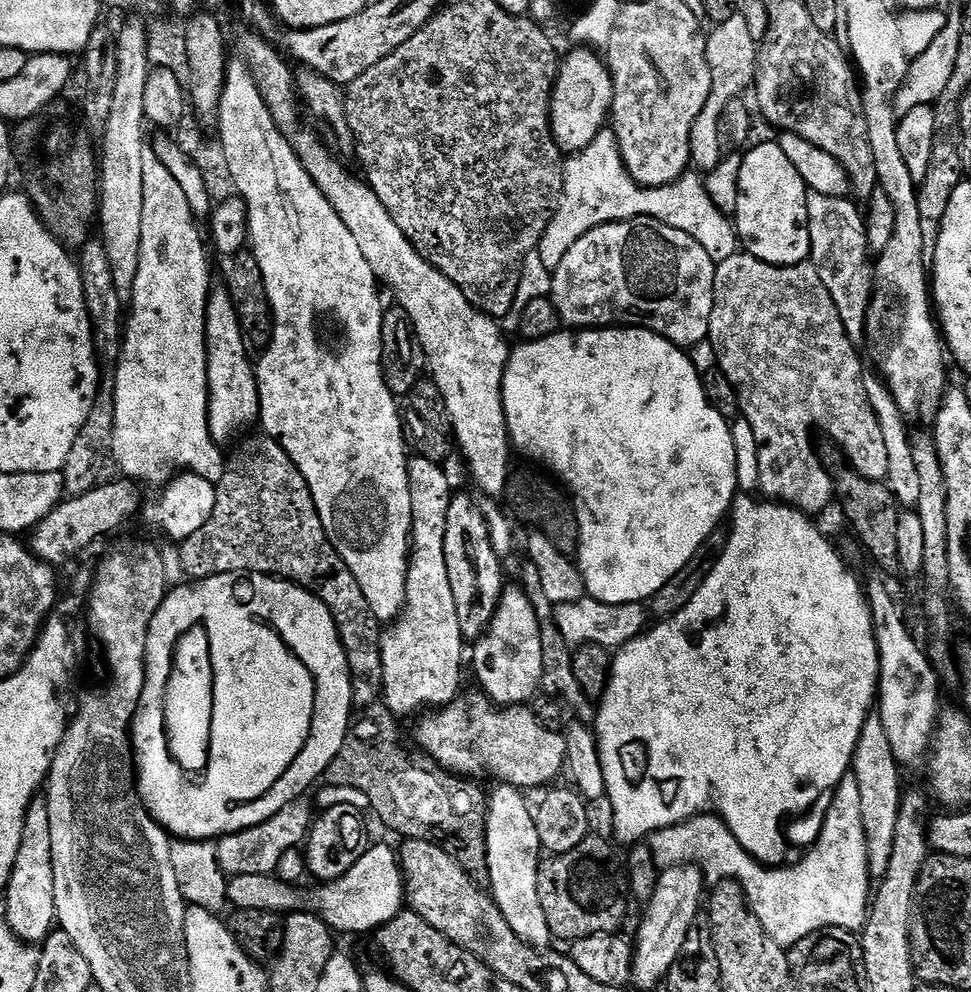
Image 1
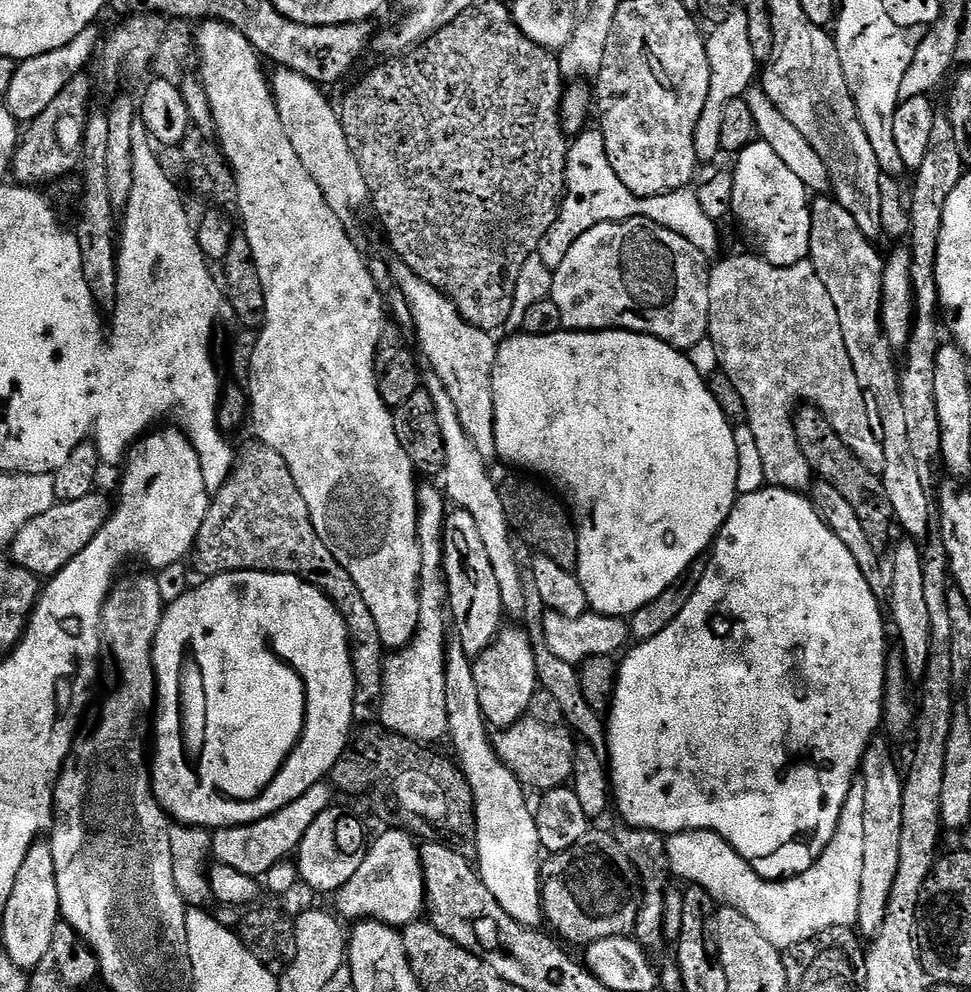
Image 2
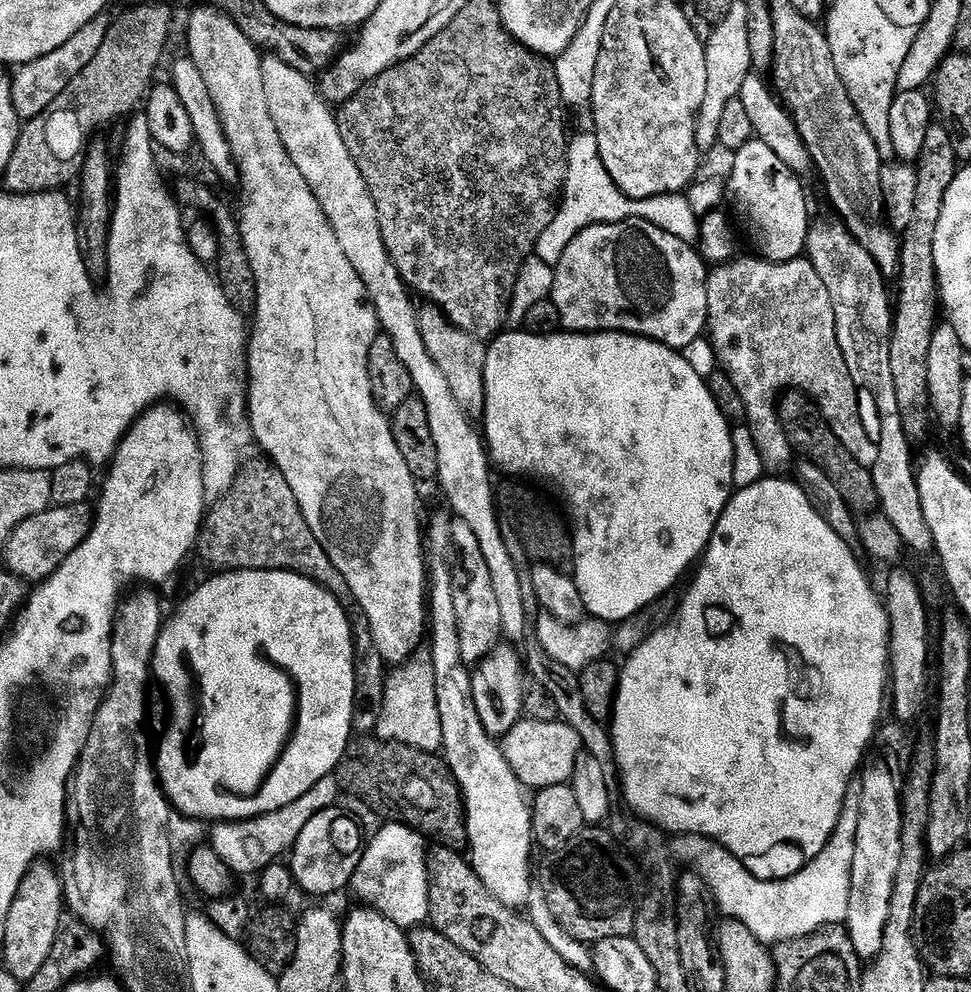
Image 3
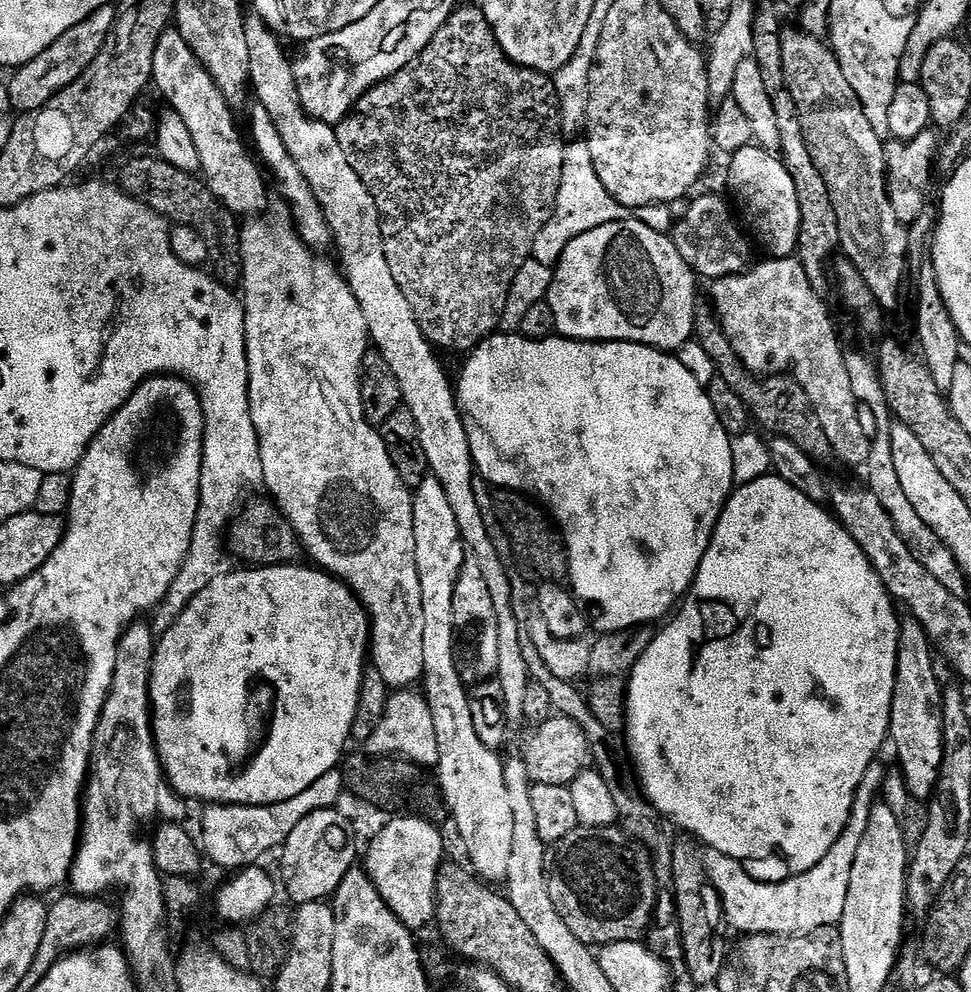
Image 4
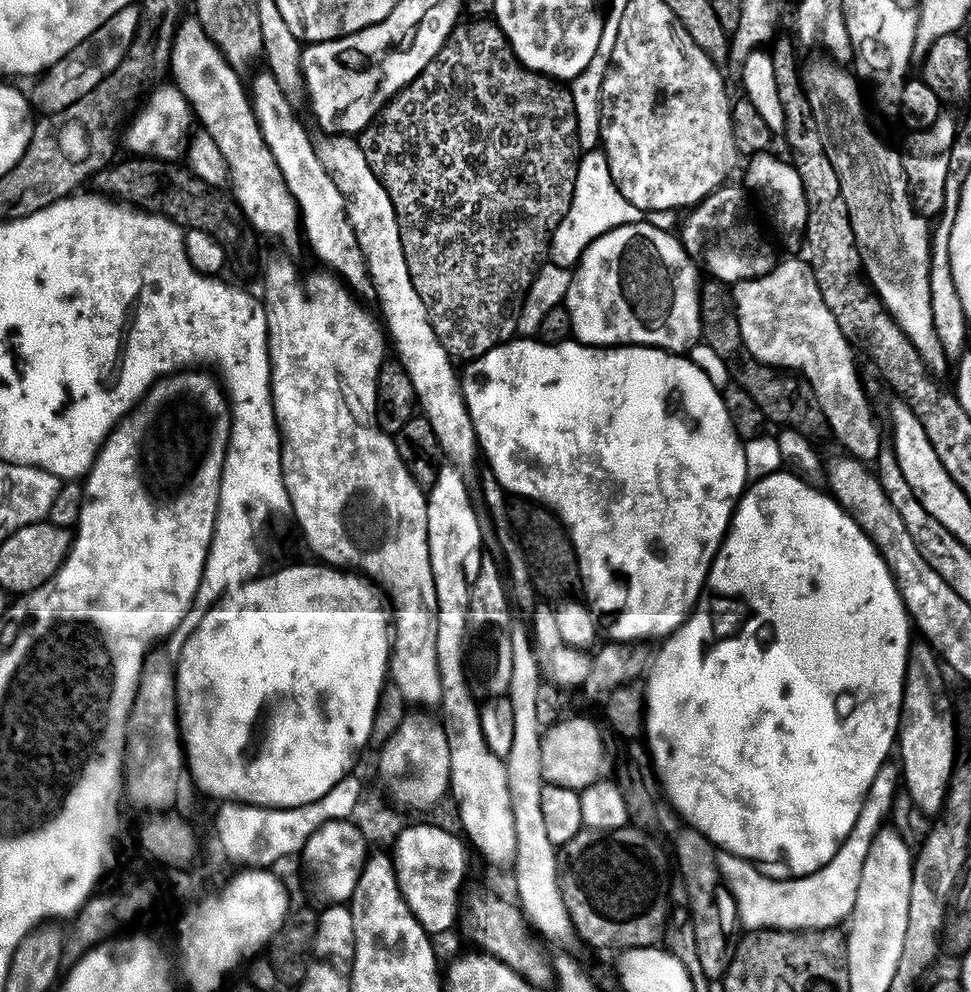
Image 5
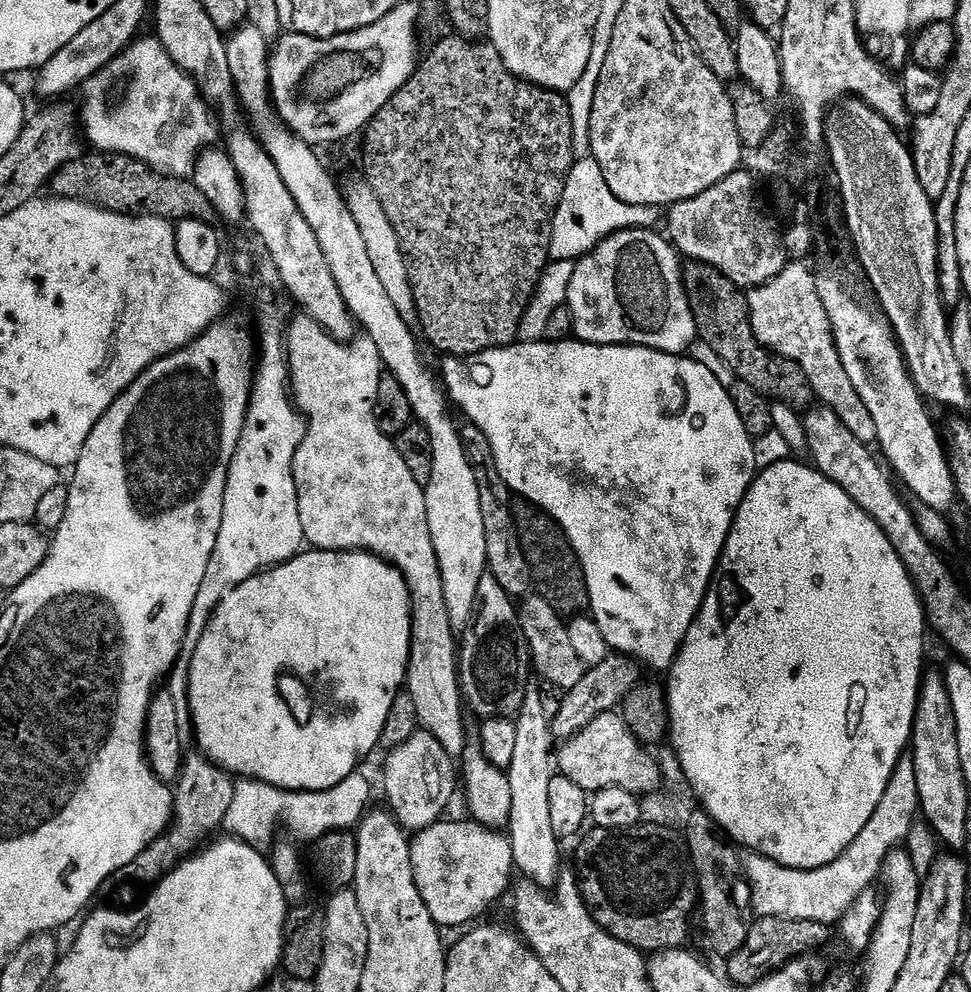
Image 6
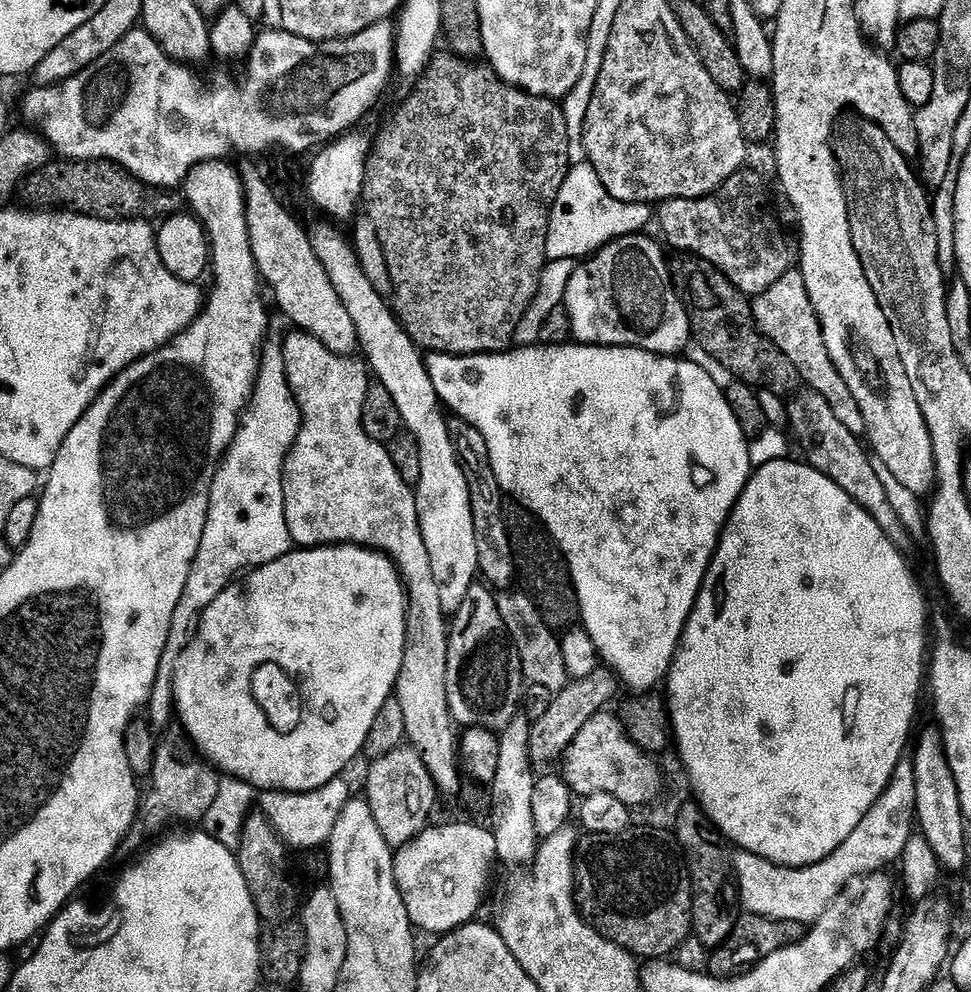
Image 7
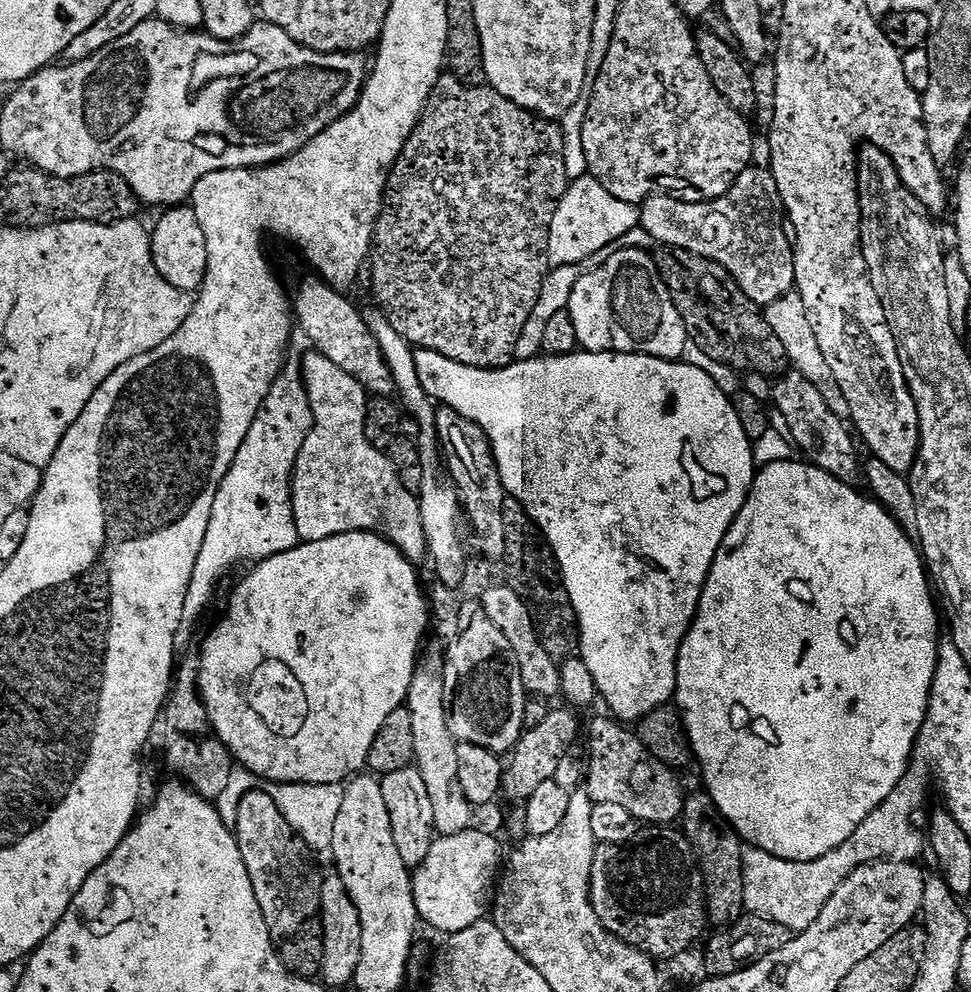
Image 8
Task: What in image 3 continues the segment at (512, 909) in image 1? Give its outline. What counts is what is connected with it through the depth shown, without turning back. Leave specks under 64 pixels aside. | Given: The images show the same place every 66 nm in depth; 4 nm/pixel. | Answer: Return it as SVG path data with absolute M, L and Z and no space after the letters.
M442 584L442 662L438 712L442 722L442 754L464 798L464 822L470 842L472 869L482 878L486 890L507 908L527 905L532 889L532 812L524 798L522 783L504 756L501 745L486 734L474 703L469 667L462 662L458 622L455 613L456 584Z

